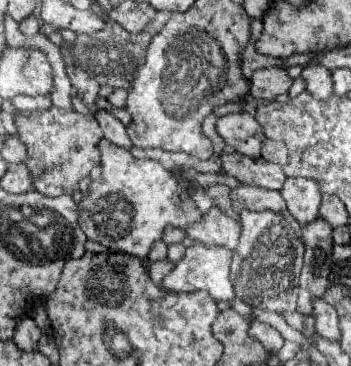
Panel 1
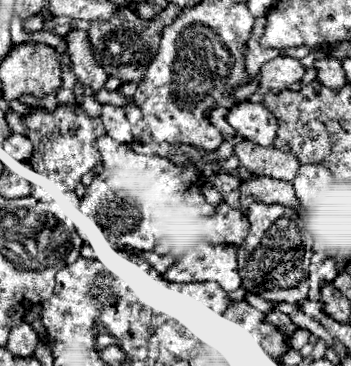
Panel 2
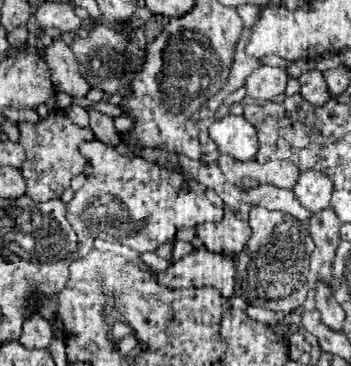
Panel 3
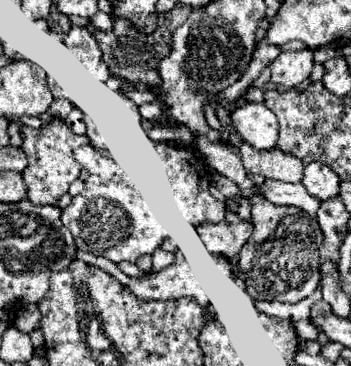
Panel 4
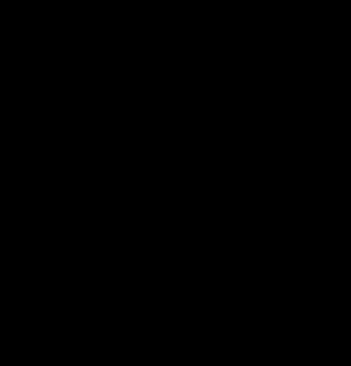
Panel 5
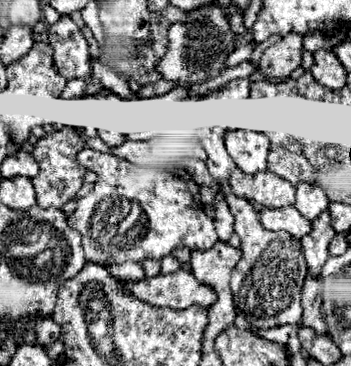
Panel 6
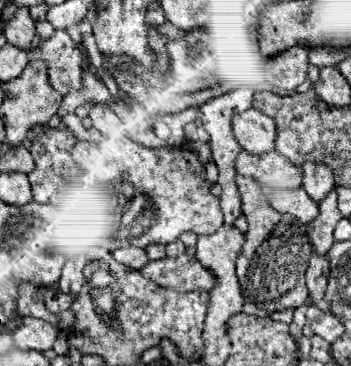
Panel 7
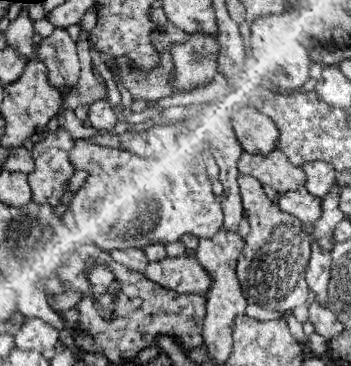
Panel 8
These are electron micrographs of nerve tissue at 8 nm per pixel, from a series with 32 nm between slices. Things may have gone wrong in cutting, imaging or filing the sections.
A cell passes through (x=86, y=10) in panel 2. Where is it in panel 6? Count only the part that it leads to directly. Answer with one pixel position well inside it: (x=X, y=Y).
(x=65, y=0)

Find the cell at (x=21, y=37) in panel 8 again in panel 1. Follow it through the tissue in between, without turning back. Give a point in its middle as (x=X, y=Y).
(x=22, y=3)

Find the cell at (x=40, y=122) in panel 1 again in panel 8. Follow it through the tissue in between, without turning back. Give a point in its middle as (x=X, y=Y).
(x=52, y=158)

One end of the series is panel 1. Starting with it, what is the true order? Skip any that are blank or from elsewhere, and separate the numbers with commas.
1, 2, 3, 4, 6, 7, 8

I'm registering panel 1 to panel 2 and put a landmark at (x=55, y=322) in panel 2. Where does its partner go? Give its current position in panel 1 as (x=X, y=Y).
(x=60, y=317)

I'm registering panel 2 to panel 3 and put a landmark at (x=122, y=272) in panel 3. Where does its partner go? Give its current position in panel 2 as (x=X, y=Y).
(x=108, y=281)

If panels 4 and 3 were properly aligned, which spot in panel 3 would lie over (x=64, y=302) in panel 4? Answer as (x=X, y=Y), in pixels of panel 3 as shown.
(x=84, y=290)

